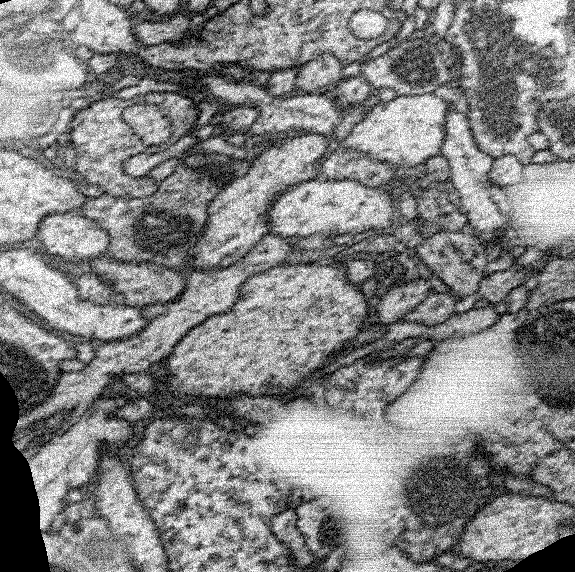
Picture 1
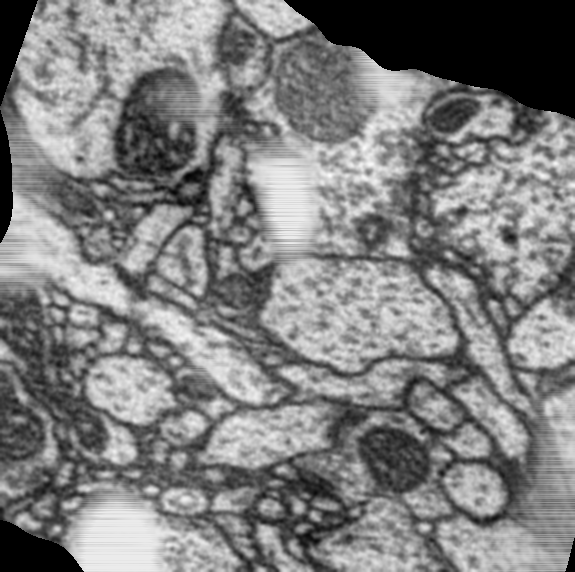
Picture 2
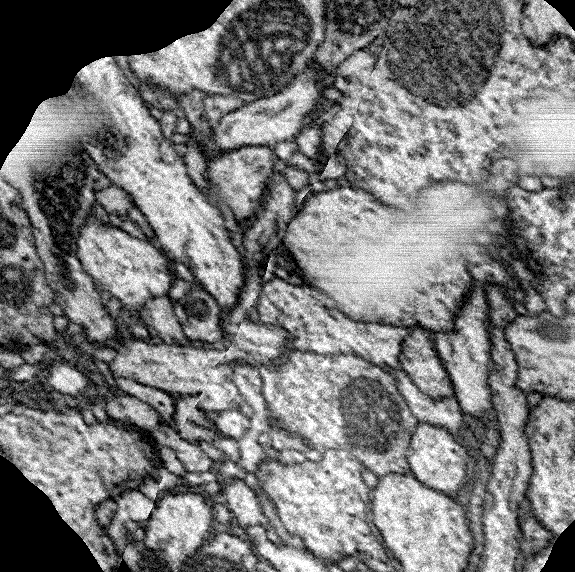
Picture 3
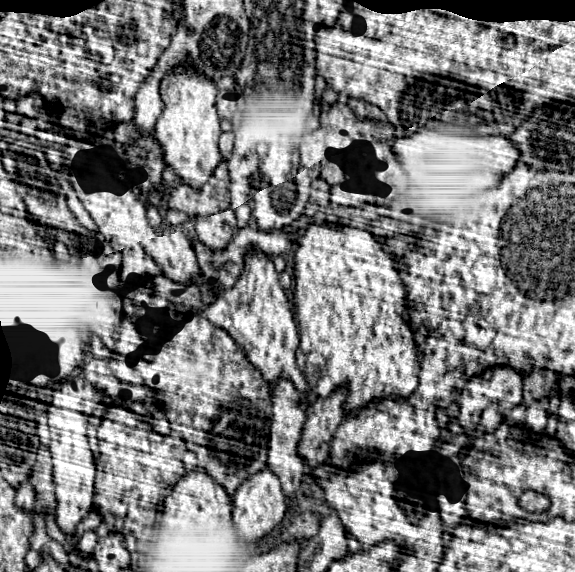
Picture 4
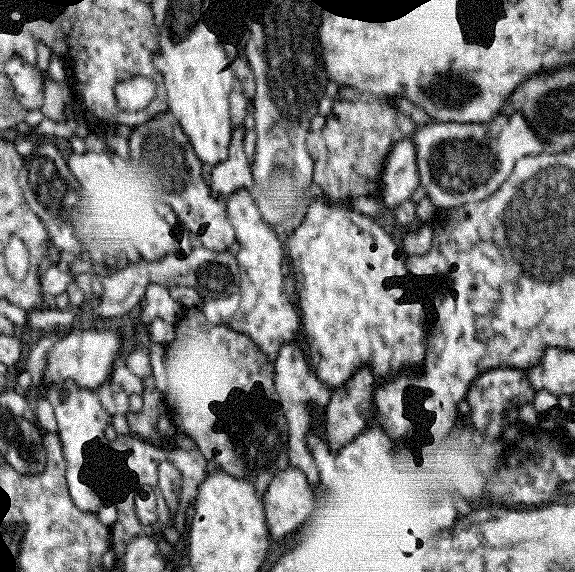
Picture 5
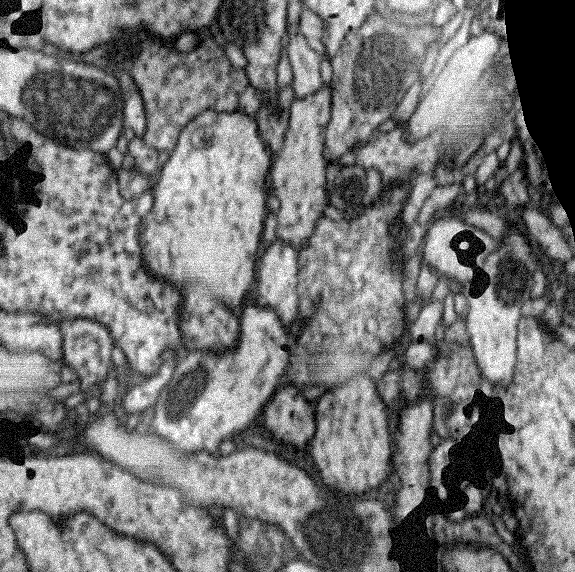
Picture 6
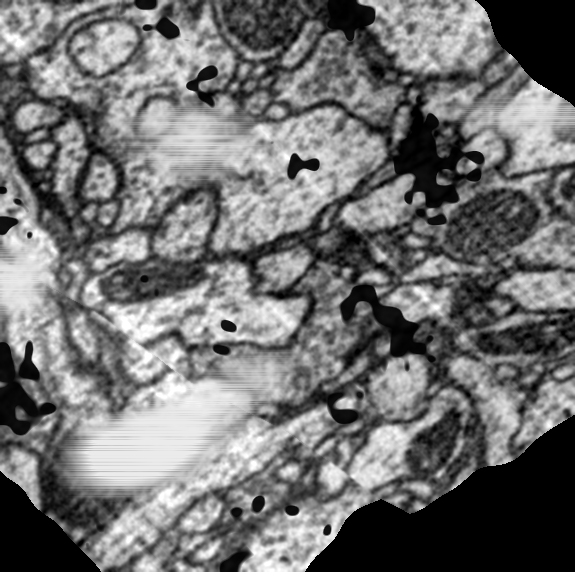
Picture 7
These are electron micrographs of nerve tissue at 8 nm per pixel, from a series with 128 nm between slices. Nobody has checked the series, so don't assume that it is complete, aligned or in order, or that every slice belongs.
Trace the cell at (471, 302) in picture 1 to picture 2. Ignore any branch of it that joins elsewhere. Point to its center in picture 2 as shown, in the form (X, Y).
(226, 183)

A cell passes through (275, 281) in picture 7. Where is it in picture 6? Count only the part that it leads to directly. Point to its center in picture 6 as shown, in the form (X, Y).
(276, 290)

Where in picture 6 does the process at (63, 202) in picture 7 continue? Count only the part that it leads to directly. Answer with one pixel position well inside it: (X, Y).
(20, 334)

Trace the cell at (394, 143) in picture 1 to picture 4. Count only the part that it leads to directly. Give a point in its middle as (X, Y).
(188, 130)

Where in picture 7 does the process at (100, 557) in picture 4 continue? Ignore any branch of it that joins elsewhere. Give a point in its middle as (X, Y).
(206, 512)

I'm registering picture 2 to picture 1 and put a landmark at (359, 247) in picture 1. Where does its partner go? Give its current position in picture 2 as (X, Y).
(253, 333)

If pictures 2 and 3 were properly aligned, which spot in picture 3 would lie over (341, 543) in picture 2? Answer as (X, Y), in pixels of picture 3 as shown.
(292, 479)

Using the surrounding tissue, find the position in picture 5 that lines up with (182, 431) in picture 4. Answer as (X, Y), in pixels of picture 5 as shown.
(197, 445)

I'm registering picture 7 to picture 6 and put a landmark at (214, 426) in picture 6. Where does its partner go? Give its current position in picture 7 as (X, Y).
(86, 317)

